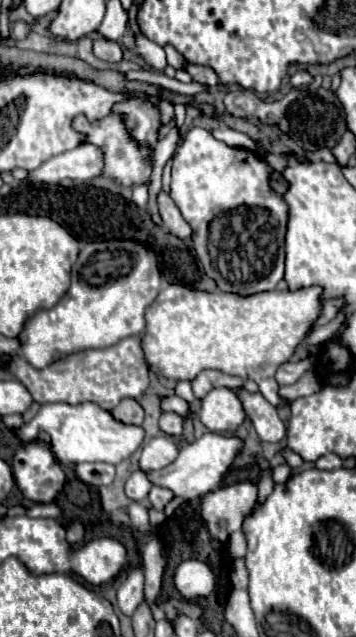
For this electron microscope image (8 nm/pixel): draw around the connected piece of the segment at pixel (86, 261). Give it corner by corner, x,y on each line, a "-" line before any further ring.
81,242
81,252
77,262
71,268
71,290
53,306
43,312
37,312
27,320
23,332
17,336
19,352
17,358
27,360
33,368
47,368
55,360
71,356
71,352
83,350
103,350
115,346
123,338
139,336
145,330
145,308
157,298
161,286
161,272
157,268
155,252
149,246
141,246
137,242

